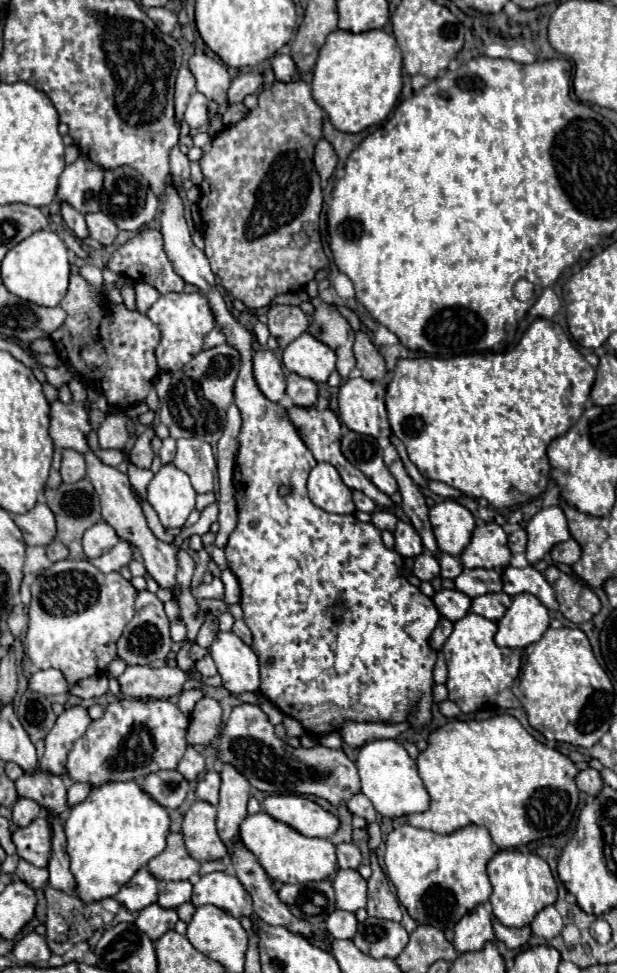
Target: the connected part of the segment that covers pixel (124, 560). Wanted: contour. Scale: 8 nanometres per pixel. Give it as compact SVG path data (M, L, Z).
M120 541L118 545L114 545L108 553L96 557L96 559L88 559L90 563L94 563L102 573L110 573L110 571L118 571L122 565L128 565L132 557L130 551L130 543Z

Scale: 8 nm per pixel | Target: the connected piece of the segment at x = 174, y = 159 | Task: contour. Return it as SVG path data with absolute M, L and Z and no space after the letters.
M178 145L170 151L170 173L176 187L180 187L190 177L190 159L180 151Z

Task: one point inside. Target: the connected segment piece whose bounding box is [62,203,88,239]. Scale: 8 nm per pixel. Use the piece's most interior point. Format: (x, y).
(74, 220)

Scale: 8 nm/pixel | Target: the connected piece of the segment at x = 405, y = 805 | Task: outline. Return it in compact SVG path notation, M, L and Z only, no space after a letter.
M372 739L358 749L356 767L362 781L362 793L374 803L374 809L390 819L400 815L426 811L430 797L416 771L416 761L394 739Z

